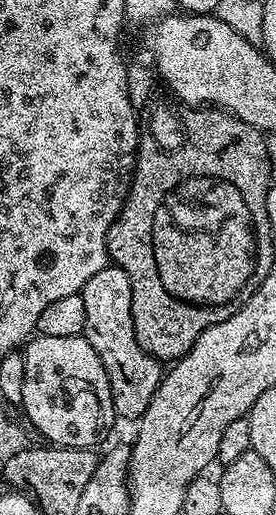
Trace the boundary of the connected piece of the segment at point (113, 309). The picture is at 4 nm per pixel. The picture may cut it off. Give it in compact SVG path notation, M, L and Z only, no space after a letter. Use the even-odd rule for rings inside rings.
M106 265L83 285L80 291L83 297L83 310L87 313L85 322L85 339L99 353L103 369L107 369L107 381L113 394L113 409L118 416L125 419L140 420L147 413L147 405L157 392L163 378L163 363L144 351L137 341L137 328L131 317L131 281L123 269Z

